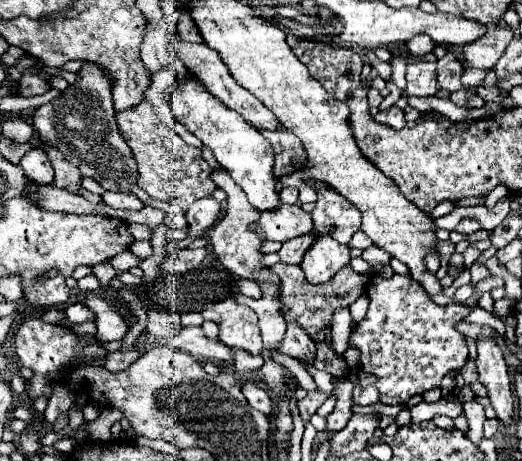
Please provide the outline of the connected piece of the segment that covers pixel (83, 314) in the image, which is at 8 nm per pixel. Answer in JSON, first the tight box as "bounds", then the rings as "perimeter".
{"bounds":[66,304,94,322],"perimeter":[[[70,304],[66,308],[66,318],[68,318],[68,322],[84,322],[84,320],[92,320],[94,312],[90,308],[86,308],[84,304]]]}

